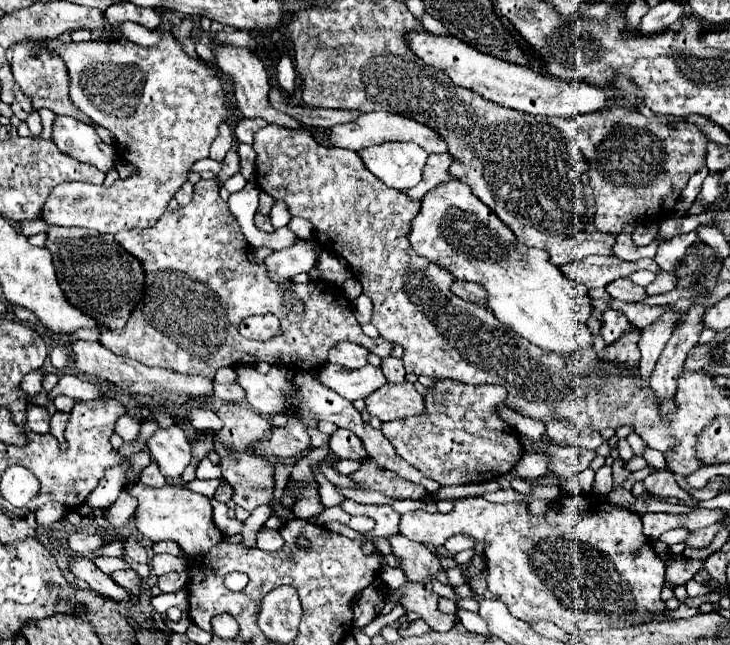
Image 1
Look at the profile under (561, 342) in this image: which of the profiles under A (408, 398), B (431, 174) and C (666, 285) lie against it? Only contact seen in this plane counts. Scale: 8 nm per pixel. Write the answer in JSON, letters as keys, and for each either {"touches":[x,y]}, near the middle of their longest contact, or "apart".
{"A":"apart","B":{"touches":[433,187]},"C":"apart"}

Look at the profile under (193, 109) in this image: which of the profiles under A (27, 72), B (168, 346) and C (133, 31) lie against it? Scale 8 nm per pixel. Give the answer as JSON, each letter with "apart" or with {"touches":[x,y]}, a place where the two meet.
{"A":{"touches":[67,76]},"B":{"touches":[142,228]},"C":{"touches":[145,46]}}

